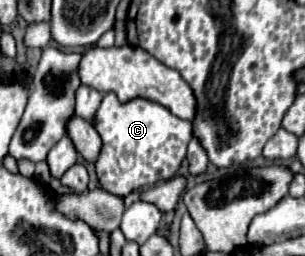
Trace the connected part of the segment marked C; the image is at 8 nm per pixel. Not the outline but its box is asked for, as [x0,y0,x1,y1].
[93,93,193,197]

